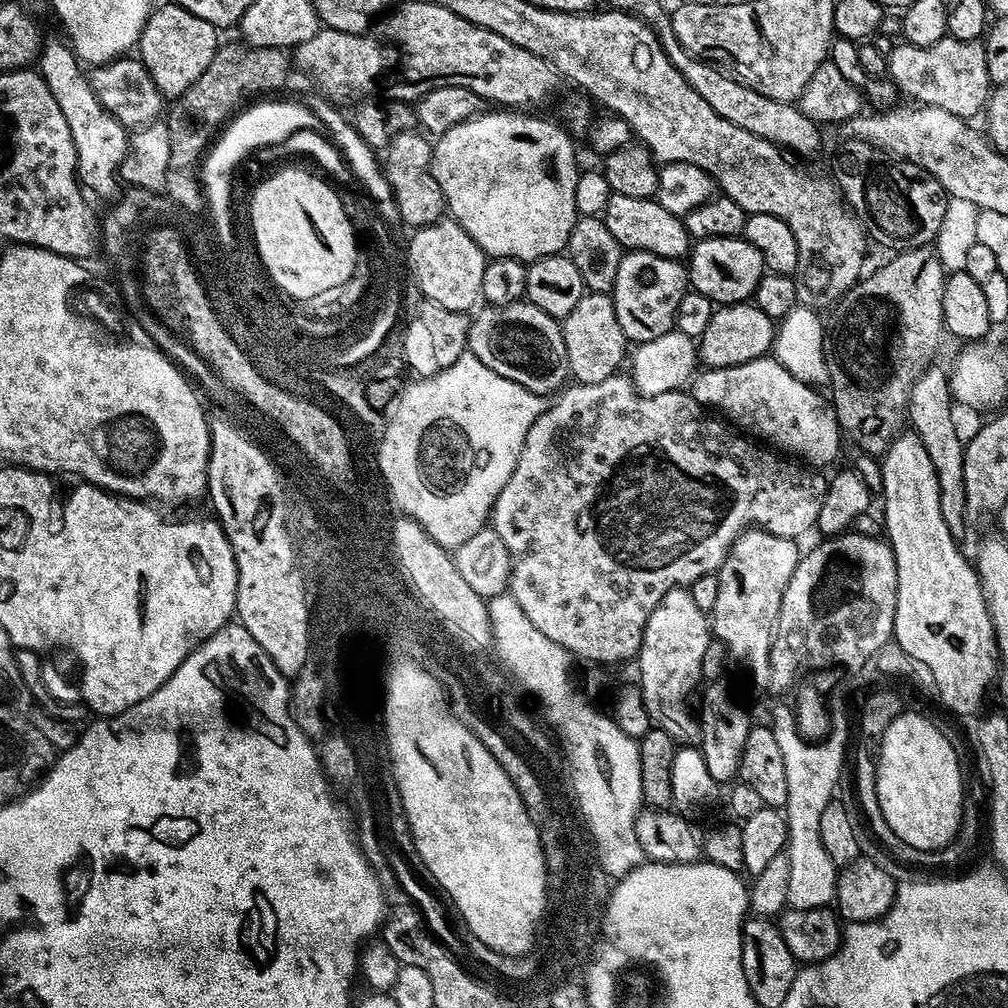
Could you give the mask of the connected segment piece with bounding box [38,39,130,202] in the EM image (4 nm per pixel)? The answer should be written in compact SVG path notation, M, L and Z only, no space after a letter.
M45 39L41 43L38 71L50 86L54 102L62 106L66 126L70 126L70 138L74 142L76 170L81 185L93 197L101 196L102 199L112 202L122 192L120 167L124 164L130 132L118 122L118 118L114 118L114 114L110 114L110 110L106 110L106 106L102 106L102 102L98 102L88 76L83 72L85 69L81 61L71 47L63 39L60 40Z

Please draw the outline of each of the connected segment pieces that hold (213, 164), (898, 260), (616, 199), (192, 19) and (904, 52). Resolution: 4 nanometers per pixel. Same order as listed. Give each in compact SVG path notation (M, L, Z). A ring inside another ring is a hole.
M280 98L256 102L245 107L243 112L237 113L219 133L219 136L205 155L200 168L200 180L206 200L222 200L222 194L226 194L226 186L228 186L228 172L230 172L230 168L236 164L238 158L247 159L255 150L272 146L274 142L275 144L281 144L285 139L290 137L292 133L296 133L300 130L313 130L319 133L324 130L322 122L301 102L296 100L294 100L294 102L284 102L276 99Z
M925 246L922 248L905 249L893 256L896 257L882 265L868 278L866 276L858 280L857 284L847 294L840 297L831 309L831 312L833 312L830 320L828 316L824 330L823 356L827 366L828 388L832 390L830 406L837 422L839 422L841 431L846 434L848 432L855 434L856 440L861 447L860 450L865 455L883 455L885 449L892 443L893 437L899 433L907 415L909 390L912 388L917 377L935 361L933 358L937 354L942 338L944 339L946 334L944 319L942 318L942 291L945 289L946 269L939 259L936 250L933 247Z
M612 192L602 213L606 230L618 238L620 247L633 252L649 252L662 258L680 260L690 251L690 237L683 219L663 208L655 198L626 198L626 194Z
M178 2L153 7L148 16L146 26L140 31L138 41L138 58L150 70L150 78L154 78L154 86L158 86L165 98L175 98L186 94L206 66L210 66L210 58L214 58L218 47L218 30L206 18L198 18L198 14L190 14Z
M943 36L934 46L914 46L907 42L897 43L889 54L887 75L901 93L909 96L909 101L920 106L946 110L961 118L972 118L985 111L990 95L990 81L986 70L986 50L980 40L959 40L953 36Z

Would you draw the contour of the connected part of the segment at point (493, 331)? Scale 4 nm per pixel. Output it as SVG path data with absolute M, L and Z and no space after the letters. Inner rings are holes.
M527 299L482 308L471 317L467 351L490 366L494 374L502 374L502 378L510 378L534 394L548 398L559 393L570 376L561 321L550 318Z

